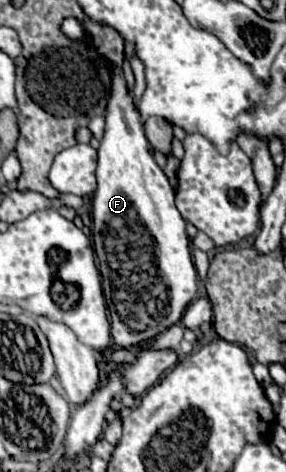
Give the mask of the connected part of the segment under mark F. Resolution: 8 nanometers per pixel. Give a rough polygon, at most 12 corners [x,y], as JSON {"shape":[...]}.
{"shape":[[123,69],[93,195],[119,349],[197,293],[185,221]]}

